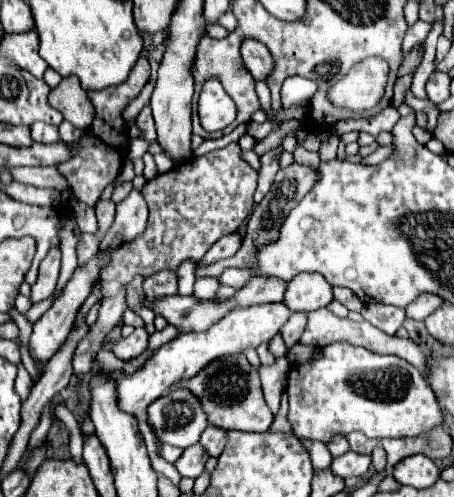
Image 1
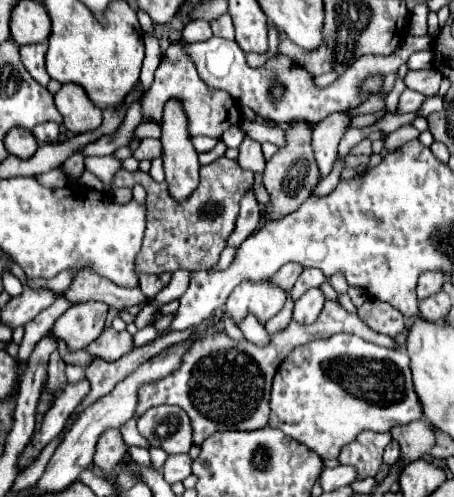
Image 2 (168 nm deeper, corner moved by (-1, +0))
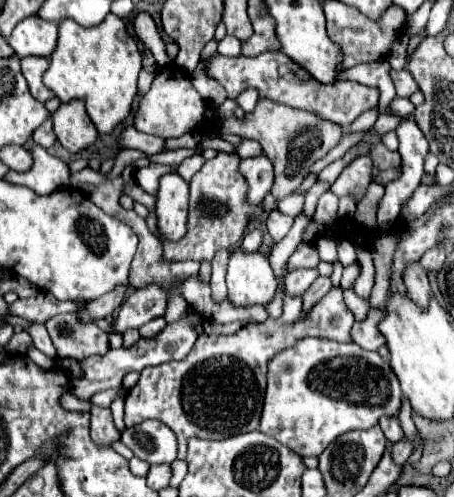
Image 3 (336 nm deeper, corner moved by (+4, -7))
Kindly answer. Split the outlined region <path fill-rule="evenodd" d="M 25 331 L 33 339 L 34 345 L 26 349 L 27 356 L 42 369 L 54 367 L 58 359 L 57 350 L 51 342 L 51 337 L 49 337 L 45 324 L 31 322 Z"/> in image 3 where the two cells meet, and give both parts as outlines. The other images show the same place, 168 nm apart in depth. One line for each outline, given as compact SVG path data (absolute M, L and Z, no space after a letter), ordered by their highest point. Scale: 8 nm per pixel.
M29 323L29 327L25 329L29 333L31 339L33 339L33 345L39 351L42 351L49 359L58 359L57 350L54 344L51 342L51 337L49 337L49 332L44 323Z
M34 346L26 349L27 356L33 361L33 363L37 363L42 369L50 369L54 367L56 364L56 360L49 359L47 355L39 351Z

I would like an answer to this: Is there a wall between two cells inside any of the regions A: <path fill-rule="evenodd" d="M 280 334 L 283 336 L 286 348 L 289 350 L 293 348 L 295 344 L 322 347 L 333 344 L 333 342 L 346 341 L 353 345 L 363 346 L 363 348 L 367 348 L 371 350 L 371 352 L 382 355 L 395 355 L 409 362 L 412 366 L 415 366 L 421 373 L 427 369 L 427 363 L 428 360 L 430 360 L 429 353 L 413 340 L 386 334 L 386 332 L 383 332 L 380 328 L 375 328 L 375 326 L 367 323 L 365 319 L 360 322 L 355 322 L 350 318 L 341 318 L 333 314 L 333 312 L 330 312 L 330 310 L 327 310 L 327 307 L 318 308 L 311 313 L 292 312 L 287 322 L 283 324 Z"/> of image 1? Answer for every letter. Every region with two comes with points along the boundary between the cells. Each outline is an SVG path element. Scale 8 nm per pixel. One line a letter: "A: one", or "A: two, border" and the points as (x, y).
A: two, border (308, 313), (304, 330), (297, 340), (298, 343)

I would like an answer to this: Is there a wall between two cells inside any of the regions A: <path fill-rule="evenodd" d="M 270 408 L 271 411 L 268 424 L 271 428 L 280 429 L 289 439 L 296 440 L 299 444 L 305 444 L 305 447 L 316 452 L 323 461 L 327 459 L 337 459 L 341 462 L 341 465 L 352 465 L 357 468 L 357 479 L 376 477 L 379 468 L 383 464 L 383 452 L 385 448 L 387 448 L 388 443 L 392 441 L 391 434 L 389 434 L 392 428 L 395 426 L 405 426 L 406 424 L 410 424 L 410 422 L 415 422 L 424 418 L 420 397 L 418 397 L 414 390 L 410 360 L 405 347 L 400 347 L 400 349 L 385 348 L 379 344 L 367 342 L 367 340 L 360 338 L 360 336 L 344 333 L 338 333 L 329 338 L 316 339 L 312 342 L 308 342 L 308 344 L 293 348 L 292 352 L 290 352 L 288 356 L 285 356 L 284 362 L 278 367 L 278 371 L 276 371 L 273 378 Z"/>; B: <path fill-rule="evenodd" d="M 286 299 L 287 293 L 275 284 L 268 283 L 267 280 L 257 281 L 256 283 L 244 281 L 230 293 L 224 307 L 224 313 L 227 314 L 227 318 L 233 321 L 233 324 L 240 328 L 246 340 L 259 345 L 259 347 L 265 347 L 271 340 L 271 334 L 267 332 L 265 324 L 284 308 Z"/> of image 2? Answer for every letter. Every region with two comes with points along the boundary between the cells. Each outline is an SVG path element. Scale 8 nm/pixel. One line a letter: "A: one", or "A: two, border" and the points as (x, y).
A: two, border (388, 433), (386, 431), (362, 431), (340, 450), (337, 458)
B: two, border (239, 325), (239, 322), (249, 314), (255, 316), (264, 325)

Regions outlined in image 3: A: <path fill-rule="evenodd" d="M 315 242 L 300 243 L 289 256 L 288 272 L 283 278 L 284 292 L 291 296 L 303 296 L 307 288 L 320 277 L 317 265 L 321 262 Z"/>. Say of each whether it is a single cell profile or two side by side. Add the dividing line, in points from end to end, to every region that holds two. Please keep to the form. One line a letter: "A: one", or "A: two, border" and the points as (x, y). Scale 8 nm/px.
A: two, border (316, 268), (302, 267), (289, 270)

